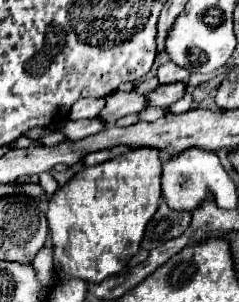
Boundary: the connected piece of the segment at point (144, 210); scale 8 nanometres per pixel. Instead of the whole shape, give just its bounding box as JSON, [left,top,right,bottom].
[46,147,162,283]

